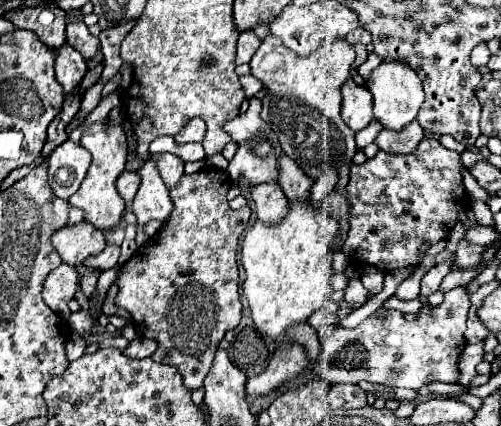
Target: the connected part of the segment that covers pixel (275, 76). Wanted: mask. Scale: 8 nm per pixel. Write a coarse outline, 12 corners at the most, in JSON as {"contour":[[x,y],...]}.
{"contour":[[267,35],[261,117],[311,179],[353,161],[345,39],[307,57]]}

